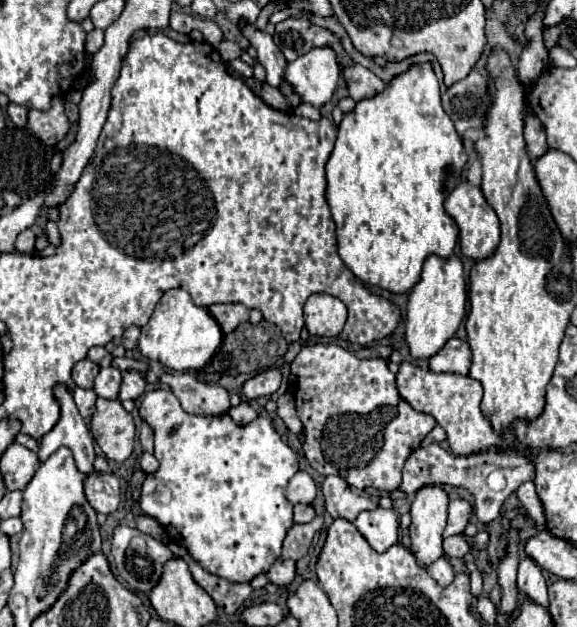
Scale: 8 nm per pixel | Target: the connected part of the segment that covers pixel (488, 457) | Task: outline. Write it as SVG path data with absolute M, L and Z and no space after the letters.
M426 445L416 449L404 469L402 469L402 485L400 489L408 495L416 493L426 485L458 485L476 497L476 517L480 523L490 523L500 515L502 503L524 483L534 479L534 467L522 457L514 453L476 453L470 457L456 457L446 453L440 445Z

